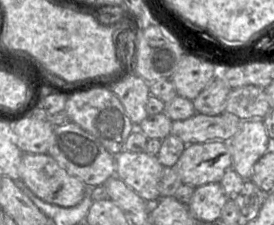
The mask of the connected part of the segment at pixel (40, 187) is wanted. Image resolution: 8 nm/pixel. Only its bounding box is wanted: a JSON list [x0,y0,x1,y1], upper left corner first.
[19,153,86,207]

